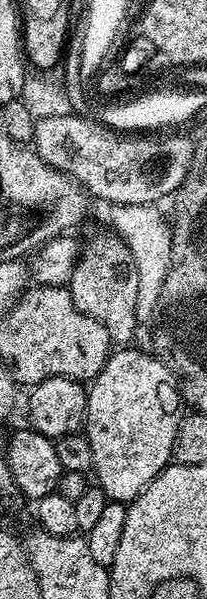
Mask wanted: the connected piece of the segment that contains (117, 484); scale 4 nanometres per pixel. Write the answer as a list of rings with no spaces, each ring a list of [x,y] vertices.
[[[127,345],[122,349],[112,350],[107,356],[107,363],[102,371],[98,372],[90,380],[89,386],[87,387],[87,418],[85,420],[85,434],[89,445],[93,449],[93,475],[99,478],[96,479],[97,485],[107,495],[108,500],[126,504],[130,504],[131,500],[137,498],[146,487],[150,487],[151,482],[172,462],[173,441],[177,437],[177,425],[181,418],[181,410],[179,411],[179,407],[181,408],[181,396],[175,374],[151,353],[143,349],[136,349],[137,351],[134,351],[133,348],[135,347]]]

